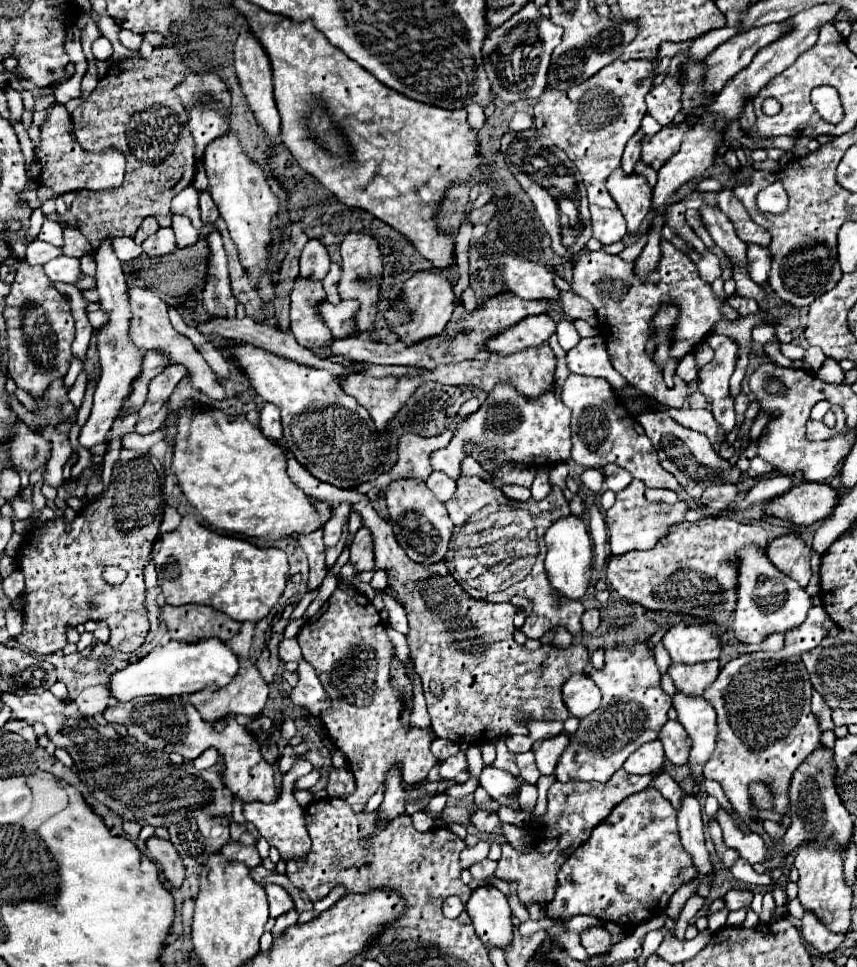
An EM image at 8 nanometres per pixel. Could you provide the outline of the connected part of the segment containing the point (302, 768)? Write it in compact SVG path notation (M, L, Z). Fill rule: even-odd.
M300 756L300 758L294 762L294 766L284 774L284 780L282 780L282 794L278 796L276 802L272 802L272 804L260 804L260 802L244 804L244 818L246 818L248 822L252 822L252 824L258 828L260 836L266 838L270 846L278 848L282 860L286 860L286 862L288 862L288 860L306 860L306 854L310 852L310 836L308 836L306 824L304 824L304 808L300 808L300 804L298 804L296 798L294 798L294 782L296 782L300 776L308 774L310 768L312 768L310 762L308 762L304 756Z

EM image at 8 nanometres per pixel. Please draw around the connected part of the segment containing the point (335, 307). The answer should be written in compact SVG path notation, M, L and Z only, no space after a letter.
M324 300L318 302L316 314L324 320L334 338L356 336L354 316L358 314L358 300L340 300L338 304Z

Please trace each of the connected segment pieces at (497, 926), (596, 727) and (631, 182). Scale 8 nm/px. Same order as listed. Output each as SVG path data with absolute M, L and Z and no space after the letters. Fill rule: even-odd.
M478 886L466 904L476 934L486 946L508 946L512 940L512 910L496 886Z
M636 644L630 650L608 650L604 668L590 670L590 676L602 690L604 700L596 712L580 720L578 732L572 734L570 746L560 756L554 770L554 776L560 782L568 782L568 778L608 782L608 778L622 768L634 750L638 750L644 742L658 738L658 730L668 720L666 712L672 706L672 698L660 688L660 672L646 644ZM606 670L614 670L608 676L608 682ZM606 730L614 736L606 736Z
M614 170L608 178L608 192L618 204L620 212L626 218L628 234L634 234L640 222L650 210L650 186L646 178L636 174L622 174L622 170Z

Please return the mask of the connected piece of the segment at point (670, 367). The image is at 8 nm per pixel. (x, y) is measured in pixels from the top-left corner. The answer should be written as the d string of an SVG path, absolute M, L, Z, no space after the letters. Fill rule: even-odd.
M669 358L666 362L662 363L664 382L669 388L674 386L673 377L676 373L676 367L677 362L672 358Z

